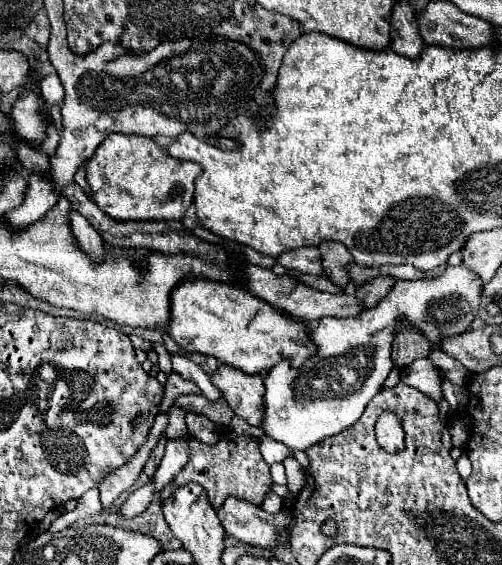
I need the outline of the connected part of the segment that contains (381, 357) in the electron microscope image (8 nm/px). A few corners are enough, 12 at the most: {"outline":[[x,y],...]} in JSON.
{"outline":[[465,265],[319,319],[317,355],[265,375],[263,429],[307,451],[351,427],[393,369],[399,323],[469,329]]}

